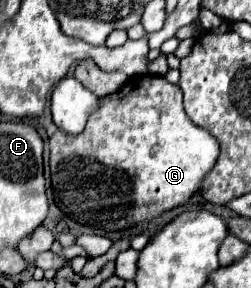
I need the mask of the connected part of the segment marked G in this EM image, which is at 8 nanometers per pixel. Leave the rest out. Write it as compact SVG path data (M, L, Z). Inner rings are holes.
M144 73L130 77L124 87L100 99L98 109L92 111L86 129L70 135L58 129L50 137L50 175L52 193L58 209L70 219L98 227L104 231L120 231L140 221L150 221L164 211L186 203L200 187L200 181L214 167L220 153L220 143L202 127L190 123L182 109L180 87L168 83L160 75Z

